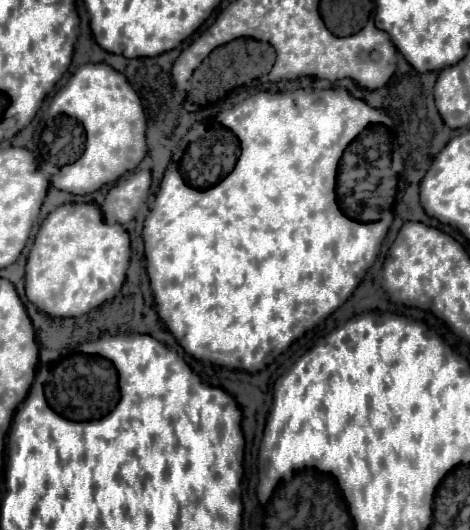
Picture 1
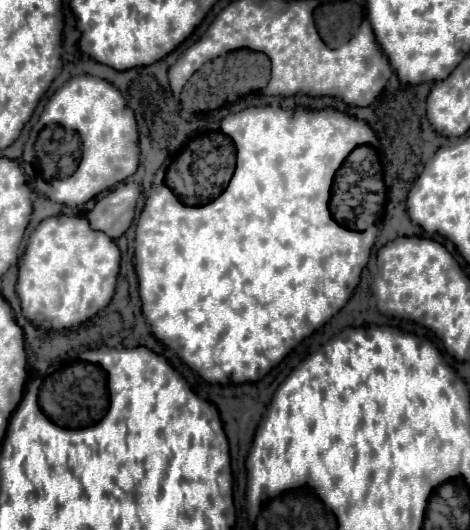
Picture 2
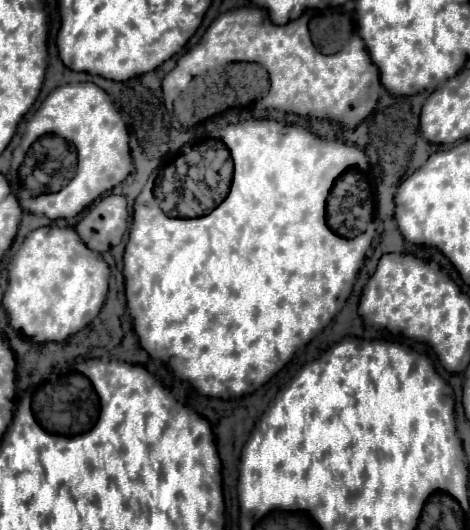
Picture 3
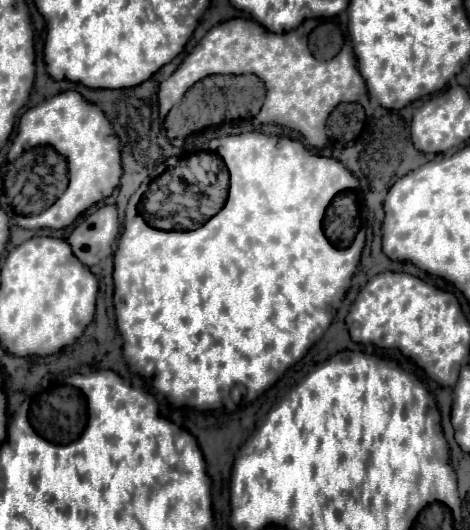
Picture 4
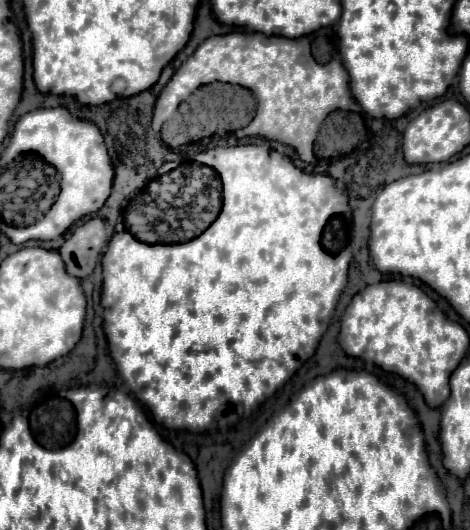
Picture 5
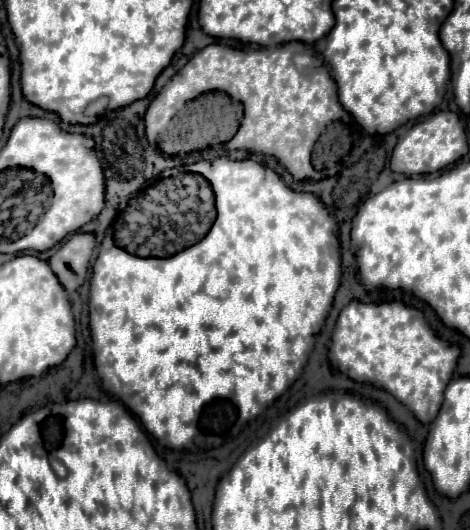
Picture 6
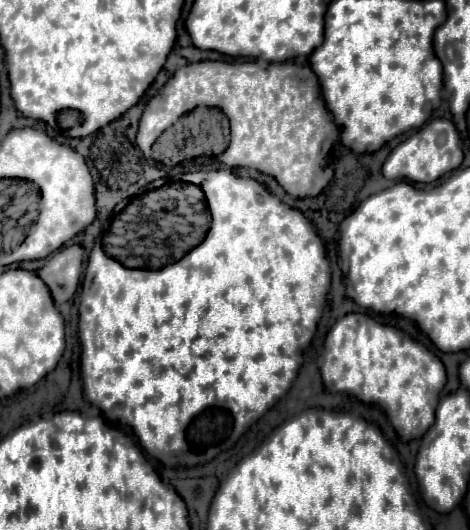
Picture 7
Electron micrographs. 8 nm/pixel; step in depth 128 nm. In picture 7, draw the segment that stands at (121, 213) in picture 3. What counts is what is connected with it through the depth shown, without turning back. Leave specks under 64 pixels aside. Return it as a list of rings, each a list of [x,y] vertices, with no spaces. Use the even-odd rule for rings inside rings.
[[[70,244],[54,252],[46,266],[38,272],[42,280],[48,284],[56,304],[68,302],[78,290],[82,276],[82,260],[84,248],[80,244]]]

